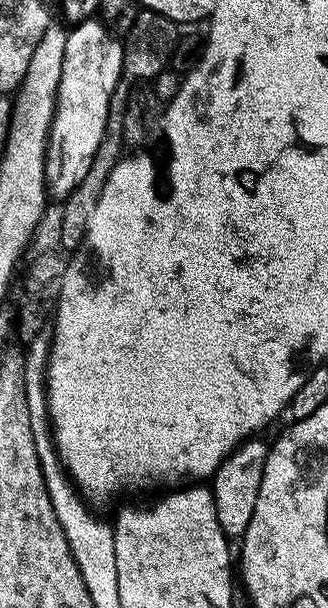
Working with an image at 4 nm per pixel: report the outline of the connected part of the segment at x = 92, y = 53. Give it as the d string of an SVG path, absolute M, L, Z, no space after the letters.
M90 22L78 24L70 31L67 42L67 59L63 62L63 82L59 82L57 113L49 135L49 149L45 155L45 183L50 197L58 196L64 202L80 186L82 178L89 173L93 155L105 137L109 121L109 107L117 89L122 87L125 75L125 45L104 24Z

